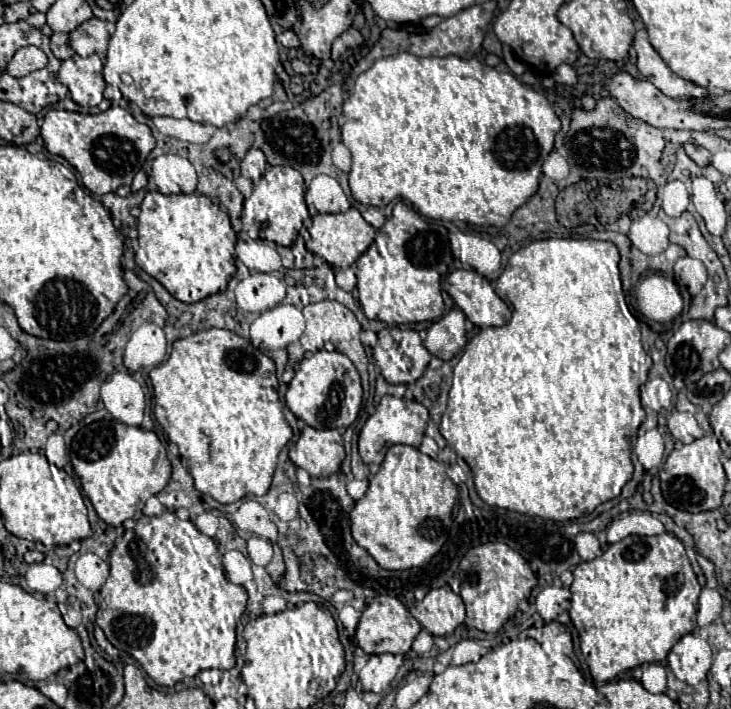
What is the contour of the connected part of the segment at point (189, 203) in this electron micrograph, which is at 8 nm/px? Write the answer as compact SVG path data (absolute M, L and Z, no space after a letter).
M149 192L139 206L141 214L137 218L137 232L139 232L139 250L135 252L135 264L143 268L149 276L159 280L167 292L171 292L177 300L183 300L185 304L199 302L211 294L223 292L227 288L227 280L235 274L235 262L233 262L233 248L235 248L235 232L231 228L229 216L215 206L207 196L203 194L161 194L161 192Z

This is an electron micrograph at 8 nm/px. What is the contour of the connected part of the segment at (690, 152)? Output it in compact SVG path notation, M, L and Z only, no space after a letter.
M685 144L683 148L685 148L687 156L689 156L695 164L707 166L707 164L711 162L711 154L709 154L705 148L699 148L699 146L695 146L695 144Z

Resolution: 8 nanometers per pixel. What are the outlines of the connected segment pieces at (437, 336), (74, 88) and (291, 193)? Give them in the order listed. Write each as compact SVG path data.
M459 308L449 310L441 320L437 320L429 330L423 346L441 360L451 360L467 344L465 314Z
M75 54L63 60L57 80L69 88L73 102L79 106L97 106L103 100L103 62L97 54L87 58Z
M273 166L261 176L253 194L245 198L241 222L243 230L253 240L271 240L281 246L291 246L303 226L304 216L308 216L308 209L305 206L303 176L291 166Z

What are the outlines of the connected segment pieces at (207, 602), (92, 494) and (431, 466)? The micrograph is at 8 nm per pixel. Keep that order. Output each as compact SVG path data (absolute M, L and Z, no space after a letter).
M163 512L155 518L141 516L123 540L117 542L109 554L111 574L99 590L103 604L97 614L97 624L107 640L115 648L131 654L161 686L175 686L183 678L207 668L233 668L235 626L245 612L247 592L243 586L227 580L215 540L201 534L191 520L179 520L173 512Z
M101 420L81 428L71 444L71 464L99 518L111 526L121 526L127 518L137 517L145 500L159 494L171 478L171 462L157 434L115 420Z
M395 444L387 450L385 460L375 476L369 478L369 488L351 510L351 532L355 542L365 548L375 562L385 570L407 570L427 564L445 544L447 530L451 526L451 512L457 502L457 486L445 474L445 466L439 460L421 454L413 446Z

